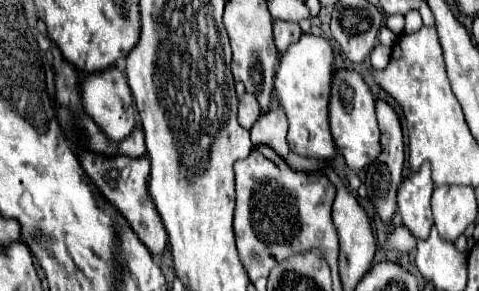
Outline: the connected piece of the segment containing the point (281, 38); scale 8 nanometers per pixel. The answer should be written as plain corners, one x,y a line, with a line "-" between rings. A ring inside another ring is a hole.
282,19
274,21
274,39
276,39
276,47
280,53
284,53
284,49
288,49
296,39
300,39
300,35
302,35
300,25
282,21

